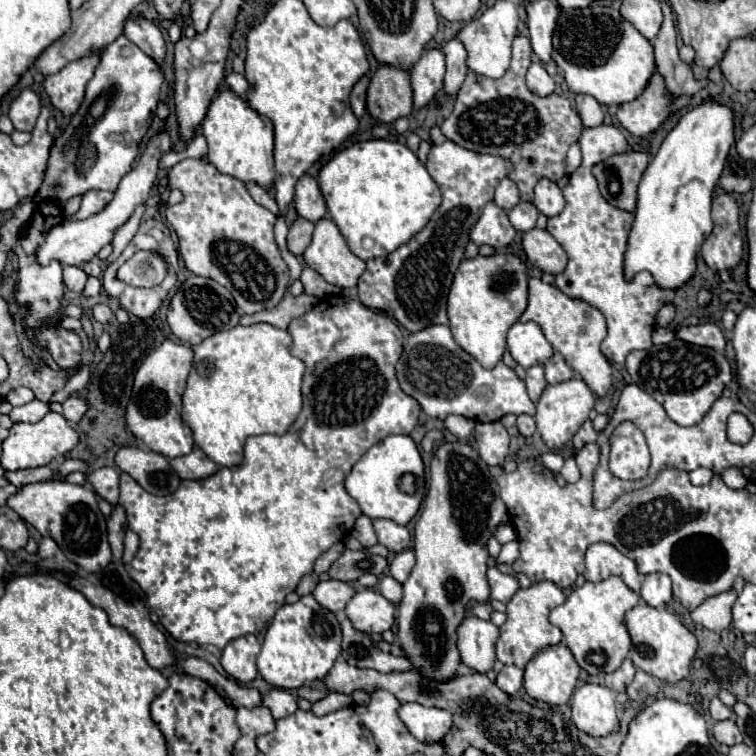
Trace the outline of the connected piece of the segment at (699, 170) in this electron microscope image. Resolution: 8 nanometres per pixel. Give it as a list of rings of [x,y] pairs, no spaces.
[[[711,99],[685,113],[665,137],[639,183],[637,209],[623,265],[627,281],[639,271],[649,271],[659,289],[679,289],[693,279],[697,251],[713,229],[713,191],[733,143],[733,111]]]

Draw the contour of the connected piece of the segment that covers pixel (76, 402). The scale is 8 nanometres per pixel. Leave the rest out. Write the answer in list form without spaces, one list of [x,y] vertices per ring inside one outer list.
[[[69,397],[63,403],[63,415],[71,423],[79,423],[81,417],[85,415],[85,411],[87,411],[87,403],[83,399],[79,399],[79,397]]]

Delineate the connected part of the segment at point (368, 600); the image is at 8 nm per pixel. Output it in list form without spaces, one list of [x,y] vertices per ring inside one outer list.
[[[363,589],[347,603],[345,615],[353,627],[363,633],[383,633],[395,621],[395,605],[373,589]]]

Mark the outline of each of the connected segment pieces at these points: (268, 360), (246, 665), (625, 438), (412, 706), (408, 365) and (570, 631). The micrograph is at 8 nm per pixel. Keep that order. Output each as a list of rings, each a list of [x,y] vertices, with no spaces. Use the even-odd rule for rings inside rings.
[[[269,323],[237,325],[229,331],[211,335],[201,345],[193,347],[195,359],[183,393],[183,421],[191,427],[197,447],[219,467],[235,467],[243,461],[245,439],[259,433],[283,435],[301,413],[301,379],[305,363],[291,355],[291,335]]]
[[[243,635],[239,639],[233,639],[221,653],[221,665],[239,683],[249,683],[257,677],[255,657],[259,649],[261,645],[255,635]]]
[[[621,423],[611,437],[611,473],[619,479],[641,479],[647,475],[649,461],[643,433],[633,423]]]
[[[403,703],[399,717],[411,735],[421,743],[437,743],[449,733],[453,719],[449,711],[437,707],[423,707],[419,703]]]
[[[431,325],[423,331],[411,333],[403,343],[403,353],[397,361],[397,379],[401,389],[417,399],[421,409],[435,419],[447,415],[463,415],[473,421],[495,421],[507,413],[535,415],[535,403],[525,391],[525,383],[505,363],[497,363],[491,371],[479,367],[479,363],[465,353],[451,337],[447,325]],[[487,387],[485,397],[477,397],[473,391]]]
[[[609,577],[599,583],[585,583],[575,587],[567,601],[555,607],[549,621],[563,631],[563,643],[573,653],[577,665],[589,675],[601,675],[615,671],[629,655],[631,637],[625,627],[625,613],[639,603],[639,595],[633,593],[619,577]]]

